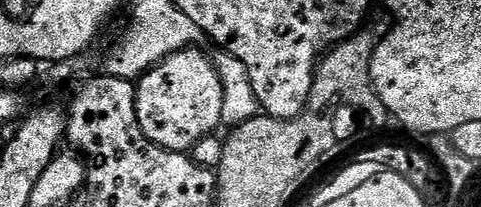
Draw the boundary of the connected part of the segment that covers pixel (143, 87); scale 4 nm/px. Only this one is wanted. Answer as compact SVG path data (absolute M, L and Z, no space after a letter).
M190 46L181 52L171 54L166 60L156 64L150 72L146 72L136 81L137 90L137 121L143 134L153 144L166 148L168 152L188 153L199 142L199 138L214 135L217 127L222 127L223 86L221 76L213 67L213 61L200 52L200 47Z

